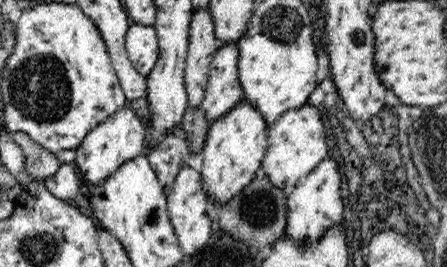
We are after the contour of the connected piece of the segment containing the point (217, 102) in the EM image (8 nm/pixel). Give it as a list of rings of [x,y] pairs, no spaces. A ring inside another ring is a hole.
[[[224,42],[214,52],[205,97],[201,102],[209,122],[216,121],[244,99],[239,79],[238,57],[236,42]]]

